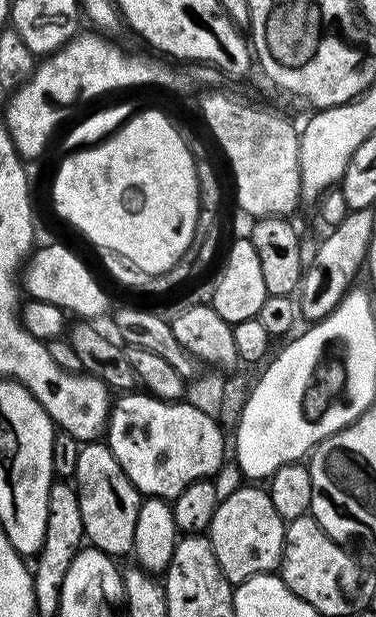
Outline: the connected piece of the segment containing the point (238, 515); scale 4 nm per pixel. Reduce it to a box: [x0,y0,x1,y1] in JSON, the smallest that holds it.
[207,484,286,584]

